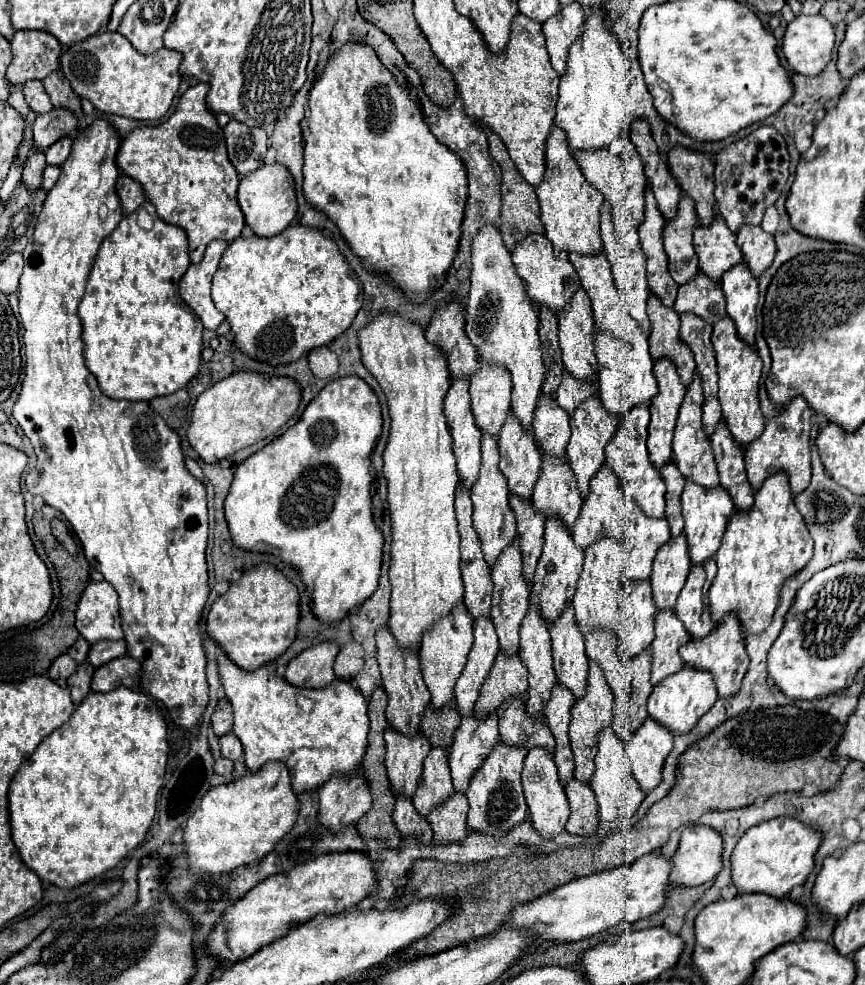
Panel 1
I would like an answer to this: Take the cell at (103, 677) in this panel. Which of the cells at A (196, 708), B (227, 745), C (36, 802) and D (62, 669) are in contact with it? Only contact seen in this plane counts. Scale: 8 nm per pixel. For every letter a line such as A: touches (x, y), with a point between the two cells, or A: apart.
A: touches (140, 667)
B: apart
C: touches (114, 688)
D: apart

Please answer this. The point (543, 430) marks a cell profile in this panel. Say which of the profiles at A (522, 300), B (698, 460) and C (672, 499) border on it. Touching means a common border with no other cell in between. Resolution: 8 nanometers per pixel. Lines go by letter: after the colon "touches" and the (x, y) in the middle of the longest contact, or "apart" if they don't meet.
A: touches (534, 410)
B: apart
C: apart

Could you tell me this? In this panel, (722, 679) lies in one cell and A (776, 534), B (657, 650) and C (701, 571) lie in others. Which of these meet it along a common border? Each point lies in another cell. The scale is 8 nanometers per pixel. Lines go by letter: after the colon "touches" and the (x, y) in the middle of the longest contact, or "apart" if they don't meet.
A: touches (738, 619)
B: touches (680, 648)
C: touches (705, 634)

